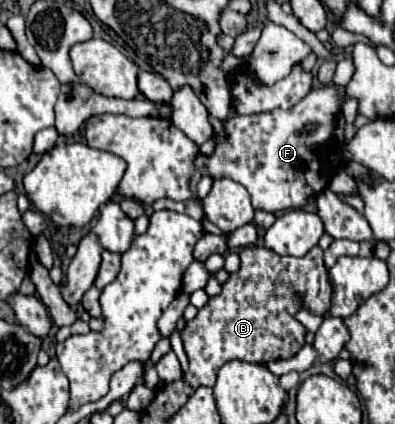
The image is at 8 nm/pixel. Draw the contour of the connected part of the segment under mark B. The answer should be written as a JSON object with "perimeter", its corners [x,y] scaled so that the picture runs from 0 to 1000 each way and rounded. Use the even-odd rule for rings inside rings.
{"perimeter":[[[808,578],[765,608],[709,604],[658,580],[618,585],[608,613],[608,637],[582,646],[557,698],[532,703],[527,717],[501,731],[496,750],[461,778],[466,825],[481,849],[466,896],[486,915],[542,910],[552,873],[597,844],[668,858],[678,849],[744,840],[770,816],[775,788],[775,774],[744,741],[765,726],[790,741],[825,741],[835,731],[841,675]],[[749,689],[765,689],[765,703],[754,703]]]}

